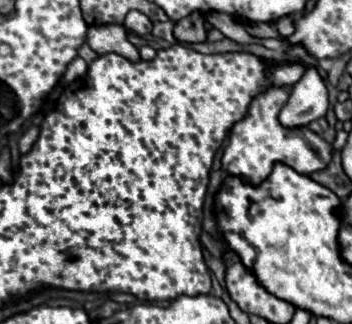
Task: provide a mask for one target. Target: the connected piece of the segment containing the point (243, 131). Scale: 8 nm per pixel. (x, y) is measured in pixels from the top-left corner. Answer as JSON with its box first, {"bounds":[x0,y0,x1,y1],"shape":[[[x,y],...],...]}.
{"bounds":[223,86,333,184],"shape":[[[269,86],[265,92],[255,96],[255,100],[249,106],[249,114],[231,128],[229,144],[223,152],[223,170],[249,180],[251,184],[259,184],[269,176],[275,162],[283,162],[293,170],[297,170],[299,174],[311,174],[323,170],[329,164],[331,148],[333,148],[331,144],[327,144],[321,136],[311,132],[307,126],[283,128],[279,124],[277,114],[287,102],[287,94],[289,94],[287,88]]]}

